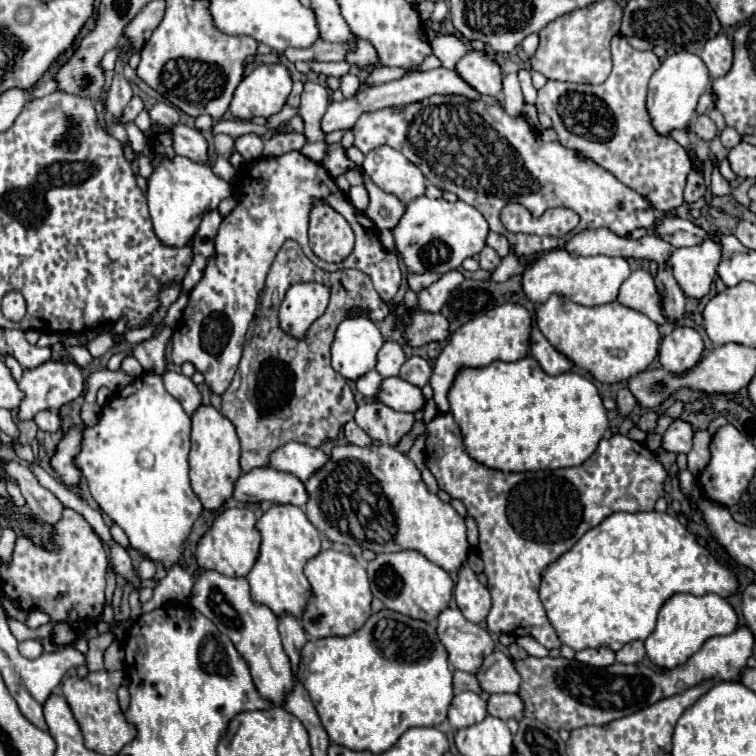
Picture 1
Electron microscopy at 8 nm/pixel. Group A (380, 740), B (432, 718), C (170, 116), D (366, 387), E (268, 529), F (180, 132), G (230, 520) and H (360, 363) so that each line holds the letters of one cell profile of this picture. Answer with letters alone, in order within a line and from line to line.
A B
C
D
E
F
G
H

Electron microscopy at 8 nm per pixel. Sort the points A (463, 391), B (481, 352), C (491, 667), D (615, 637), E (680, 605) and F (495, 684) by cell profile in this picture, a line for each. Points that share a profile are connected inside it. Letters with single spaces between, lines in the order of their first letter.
A
B
C F
D
E

